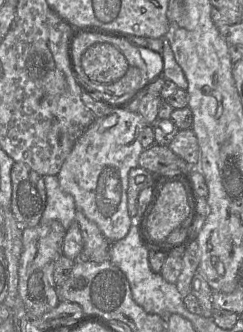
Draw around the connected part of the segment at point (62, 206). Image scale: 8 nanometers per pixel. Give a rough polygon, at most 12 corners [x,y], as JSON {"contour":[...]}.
{"contour":[[56,175],[43,178],[46,207],[40,223],[75,221],[74,198]]}

